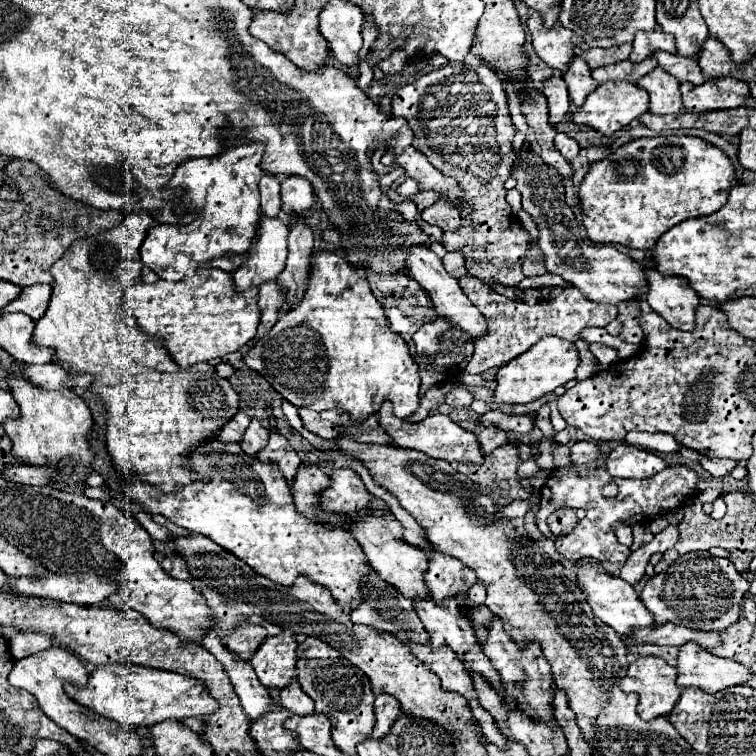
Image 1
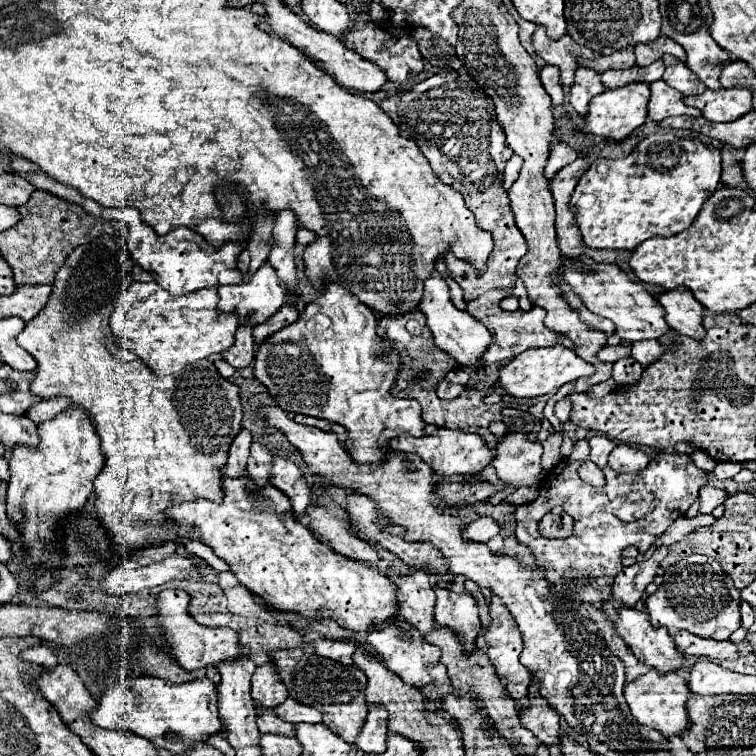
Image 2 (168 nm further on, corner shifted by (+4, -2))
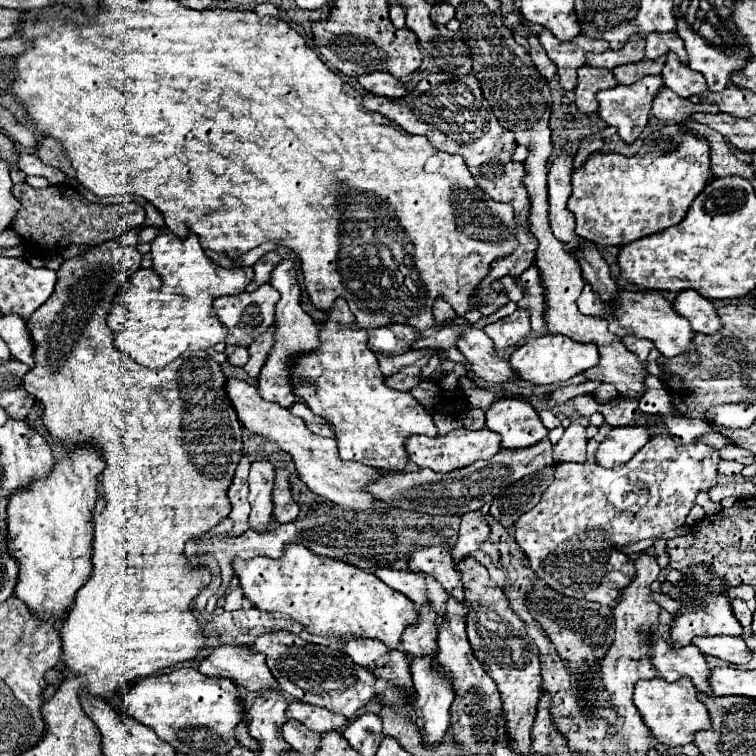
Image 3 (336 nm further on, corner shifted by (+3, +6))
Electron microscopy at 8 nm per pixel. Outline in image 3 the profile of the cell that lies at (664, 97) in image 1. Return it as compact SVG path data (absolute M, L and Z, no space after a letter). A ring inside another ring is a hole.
M667 86L661 88L657 100L653 100L653 116L667 124L681 124L693 112L713 112L717 114L719 108L713 104L693 104L687 98L673 94Z

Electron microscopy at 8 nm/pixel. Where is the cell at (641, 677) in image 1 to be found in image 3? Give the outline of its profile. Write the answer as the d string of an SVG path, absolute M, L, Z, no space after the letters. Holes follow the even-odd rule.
M663 678L639 680L635 684L633 702L635 702L643 722L655 734L655 738L669 746L689 744L697 730L711 728L707 708L697 700L697 688L693 688L693 682L689 678L681 678L677 682L667 682Z

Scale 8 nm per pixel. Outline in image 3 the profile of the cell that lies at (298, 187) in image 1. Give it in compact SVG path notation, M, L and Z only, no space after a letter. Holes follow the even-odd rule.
M283 258L275 266L275 270L271 272L271 284L273 284L275 290L279 290L281 300L277 302L275 346L273 346L273 350L271 350L263 370L259 374L259 394L265 400L277 402L277 404L289 408L295 402L295 396L293 396L291 386L289 386L289 368L287 368L287 364L291 362L291 358L295 354L311 352L319 346L319 338L317 338L319 328L315 326L313 318L307 312L303 312L303 308L301 308L301 288L299 288L299 282L297 282L297 268L295 268L295 262L291 258Z

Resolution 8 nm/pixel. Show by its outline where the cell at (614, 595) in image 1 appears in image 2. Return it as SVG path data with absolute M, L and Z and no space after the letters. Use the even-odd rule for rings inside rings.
M606 600L604 602L604 614L614 622L616 632L624 638L624 642L628 644L628 648L634 652L634 656L644 662L646 666L658 670L660 674L668 674L668 672L676 672L684 666L684 654L676 652L676 644L674 638L668 634L666 628L654 628L648 620L646 612L640 612L636 608L614 608L614 600Z

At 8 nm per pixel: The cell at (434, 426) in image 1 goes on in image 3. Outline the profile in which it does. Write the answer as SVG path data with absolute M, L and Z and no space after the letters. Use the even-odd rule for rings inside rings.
M457 428L445 436L409 436L405 440L405 450L409 454L409 460L415 462L419 468L431 468L435 472L451 472L455 468L463 468L473 464L475 460L481 458L491 458L501 450L501 436L491 432L489 428L483 430L467 430L467 428Z

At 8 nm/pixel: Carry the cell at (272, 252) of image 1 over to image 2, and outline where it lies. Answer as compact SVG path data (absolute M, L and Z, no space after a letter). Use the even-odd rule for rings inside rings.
M266 262L244 284L218 288L220 312L232 312L238 316L238 326L264 324L284 304L284 290L276 280L276 272Z

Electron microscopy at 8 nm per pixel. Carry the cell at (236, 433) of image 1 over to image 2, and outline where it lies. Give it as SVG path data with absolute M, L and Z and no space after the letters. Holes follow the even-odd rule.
M242 430L236 436L236 440L232 442L232 448L230 448L228 464L224 468L226 478L240 478L246 472L246 460L248 460L248 454L250 454L250 444L252 444L250 432Z

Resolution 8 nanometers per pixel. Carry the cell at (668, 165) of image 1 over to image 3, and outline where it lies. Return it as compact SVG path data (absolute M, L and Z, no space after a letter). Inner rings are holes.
M667 124L645 138L643 148L635 156L623 154L591 154L587 162L573 172L573 192L569 196L569 210L575 214L575 232L589 242L601 246L623 246L637 238L667 230L679 224L691 202L701 194L711 178L711 146L705 138L681 128L679 124Z

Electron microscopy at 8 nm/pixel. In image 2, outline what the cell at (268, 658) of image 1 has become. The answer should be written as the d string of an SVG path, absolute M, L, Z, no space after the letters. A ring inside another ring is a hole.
M272 664L256 668L252 676L252 698L260 708L276 708L288 698L288 690L280 682Z

